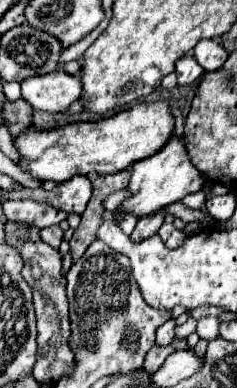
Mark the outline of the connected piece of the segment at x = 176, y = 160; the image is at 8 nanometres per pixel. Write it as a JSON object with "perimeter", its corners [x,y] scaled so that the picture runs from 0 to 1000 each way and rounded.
{"perimeter":[[[730,345],[671,392],[561,423],[561,448],[553,448],[553,469],[544,469],[553,510],[527,515],[511,526],[511,536],[536,546],[561,546],[578,562],[595,562],[595,557],[679,541],[688,531],[772,515],[806,495],[848,490],[857,469],[865,469],[865,454],[797,412],[781,351],[747,356],[747,345]]]}

